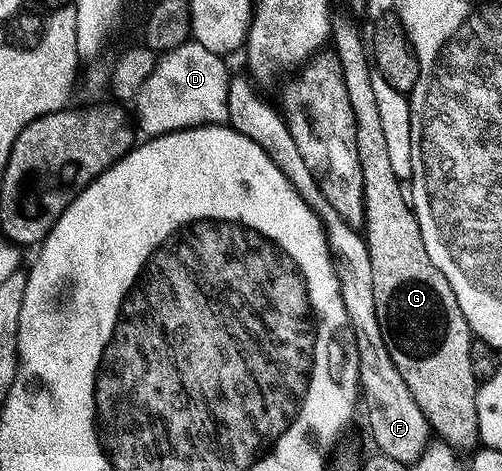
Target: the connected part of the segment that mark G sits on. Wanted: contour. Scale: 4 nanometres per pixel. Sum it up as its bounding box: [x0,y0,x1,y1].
[329,16,481,455]

